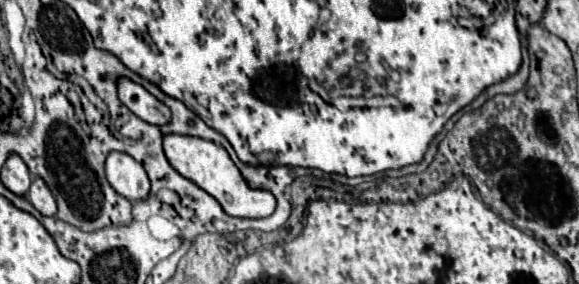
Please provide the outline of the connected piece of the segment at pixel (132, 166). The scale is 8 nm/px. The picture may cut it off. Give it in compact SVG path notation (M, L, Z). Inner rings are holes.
M112 152L106 158L106 178L110 186L132 204L150 196L150 180L146 170L128 154Z

